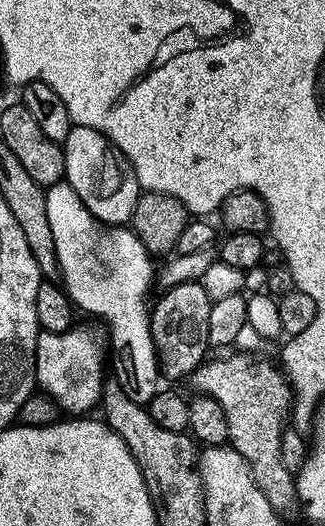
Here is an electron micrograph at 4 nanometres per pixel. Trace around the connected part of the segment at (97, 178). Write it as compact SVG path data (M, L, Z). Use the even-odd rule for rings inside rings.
M71 125L69 129L66 140L62 142L65 181L96 218L106 224L115 225L116 214L130 216L142 194L132 164L100 131L80 125Z

